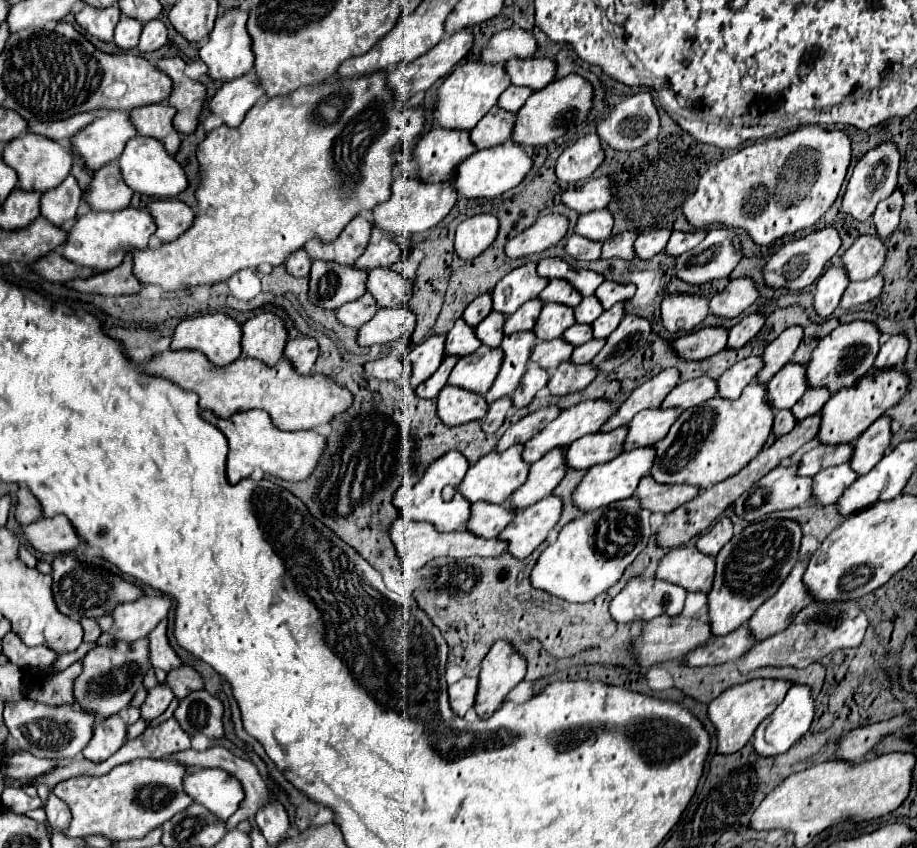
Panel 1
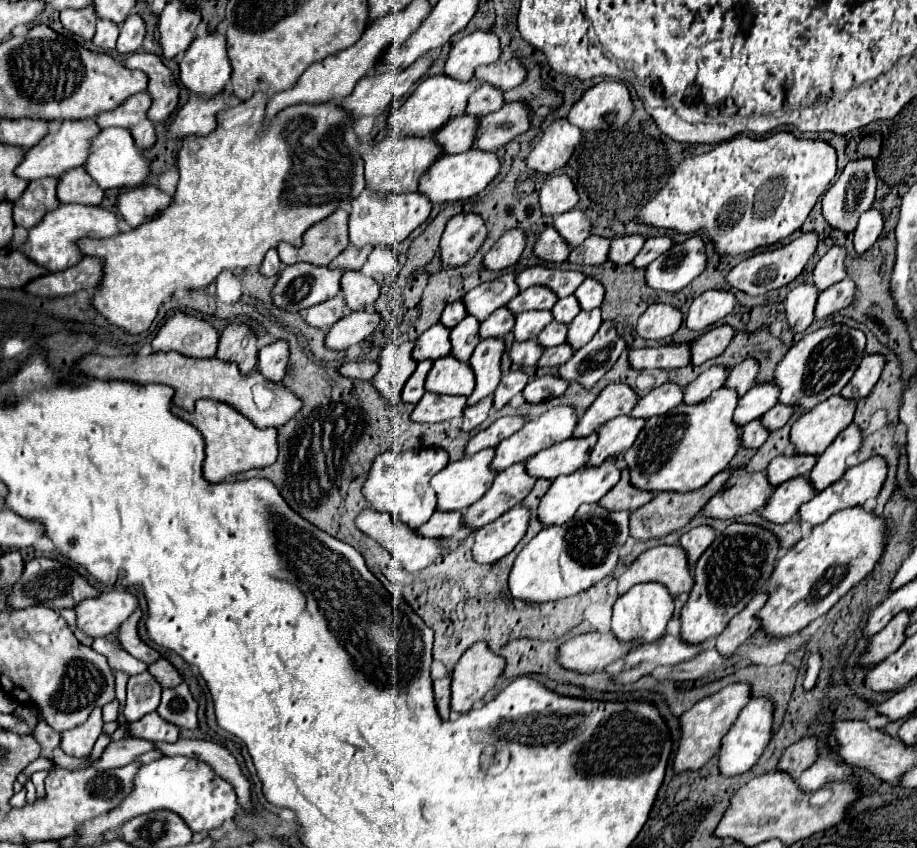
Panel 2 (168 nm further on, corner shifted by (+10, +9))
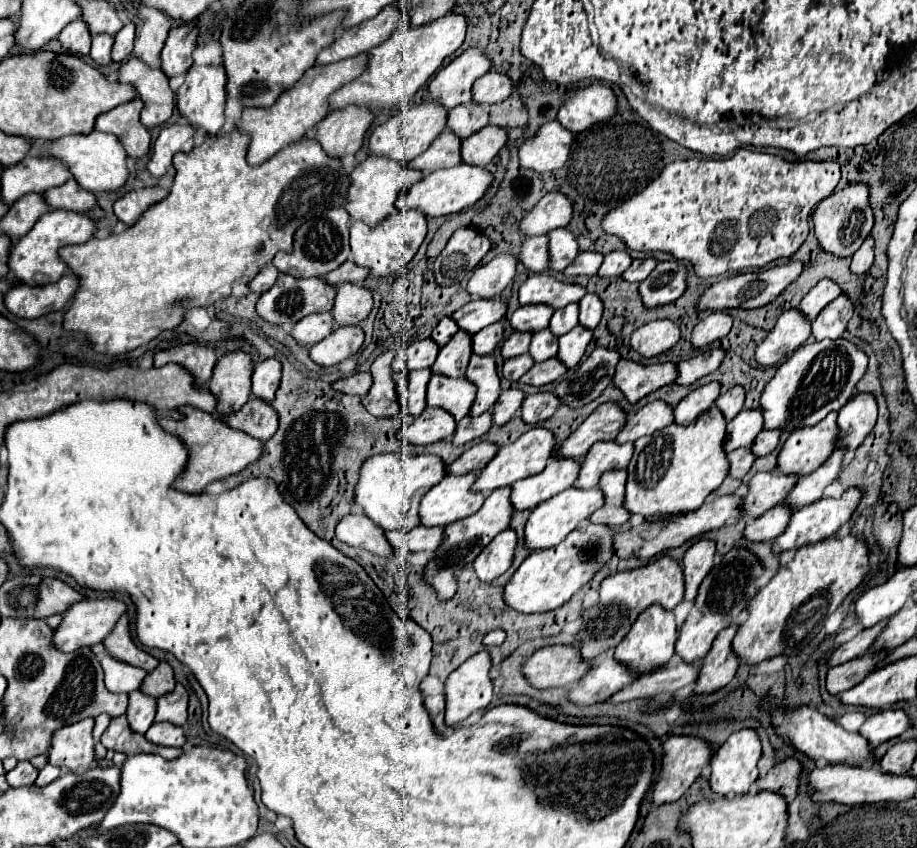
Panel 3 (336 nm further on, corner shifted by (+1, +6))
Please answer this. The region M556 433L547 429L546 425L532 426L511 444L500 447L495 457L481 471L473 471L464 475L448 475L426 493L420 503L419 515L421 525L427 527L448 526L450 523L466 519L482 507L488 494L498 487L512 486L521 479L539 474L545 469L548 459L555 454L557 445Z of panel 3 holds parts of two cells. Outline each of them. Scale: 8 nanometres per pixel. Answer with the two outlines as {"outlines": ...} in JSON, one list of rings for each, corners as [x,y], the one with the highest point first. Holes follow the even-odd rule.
{"outlines":[[[[546,425],[532,426],[511,444],[500,447],[495,457],[482,468],[473,485],[476,491],[485,491],[490,493],[497,490],[498,487],[512,486],[513,483],[521,479],[526,479],[531,475],[539,474],[545,469],[548,459],[555,454],[557,445],[556,433],[552,429],[547,429]]],[[[473,471],[464,475],[448,473],[440,483],[432,487],[421,499],[421,525],[448,526],[475,514],[489,494],[473,489],[478,473],[480,472]]]]}

